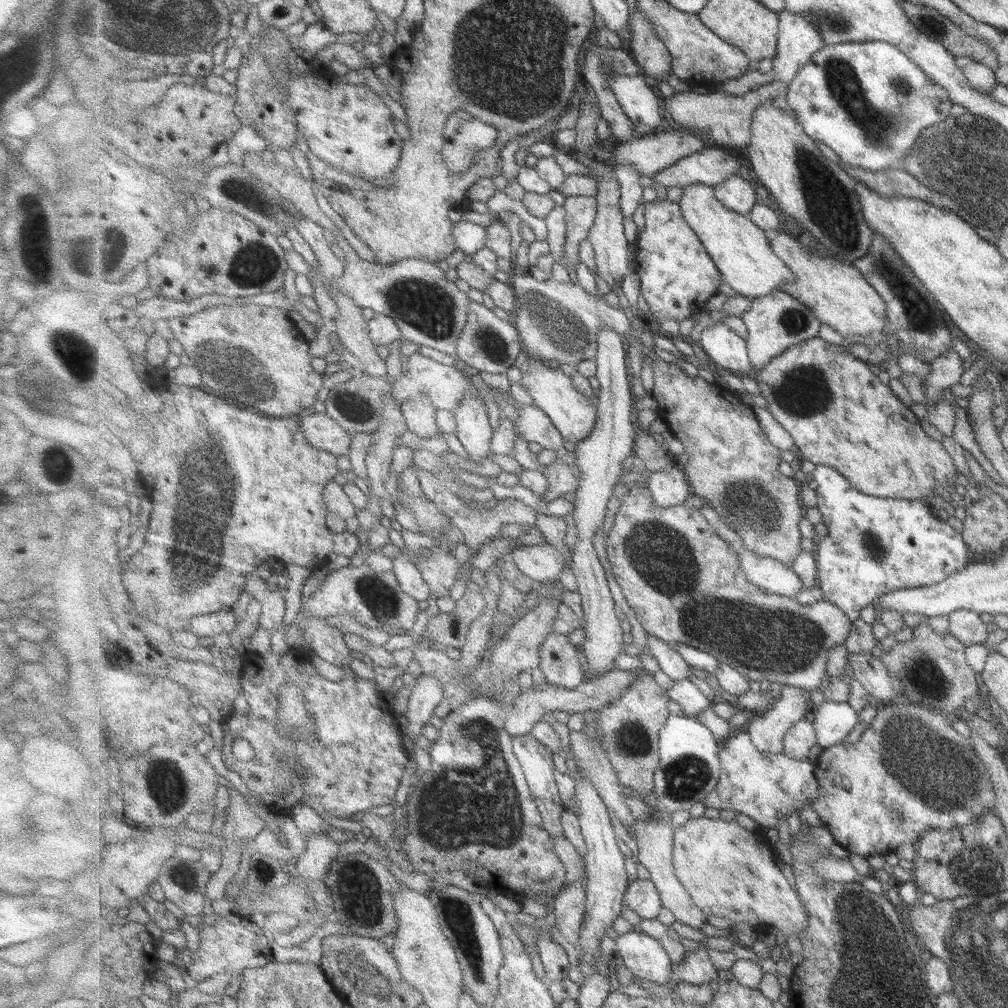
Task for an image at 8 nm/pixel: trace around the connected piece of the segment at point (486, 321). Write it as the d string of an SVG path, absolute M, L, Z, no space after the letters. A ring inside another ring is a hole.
M471 302L466 327L457 342L457 356L458 360L484 373L506 374L511 366L516 365L523 352L521 334L515 328L512 319L501 320L492 311L483 304Z

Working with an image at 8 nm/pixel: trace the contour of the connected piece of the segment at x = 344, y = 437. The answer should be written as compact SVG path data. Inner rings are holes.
M308 411L301 417L301 428L305 440L335 456L347 456L352 436L342 425L335 423L326 412Z

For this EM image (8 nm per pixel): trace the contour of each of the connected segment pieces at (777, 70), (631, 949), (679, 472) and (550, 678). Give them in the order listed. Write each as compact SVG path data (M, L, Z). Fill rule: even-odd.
M783 11L779 15L778 51L773 59L773 72L775 82L789 86L813 55L827 44L811 13Z
M639 929L617 936L618 952L635 978L644 978L653 987L671 981L675 962L655 937Z
M676 463L667 470L650 473L646 486L654 497L654 503L661 508L683 504L692 495L685 470Z
M551 633L541 645L540 669L546 682L555 686L576 689L583 678L583 668L577 656L577 646L565 634Z

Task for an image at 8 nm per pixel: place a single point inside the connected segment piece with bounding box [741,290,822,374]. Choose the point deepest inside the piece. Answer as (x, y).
(775, 323)

